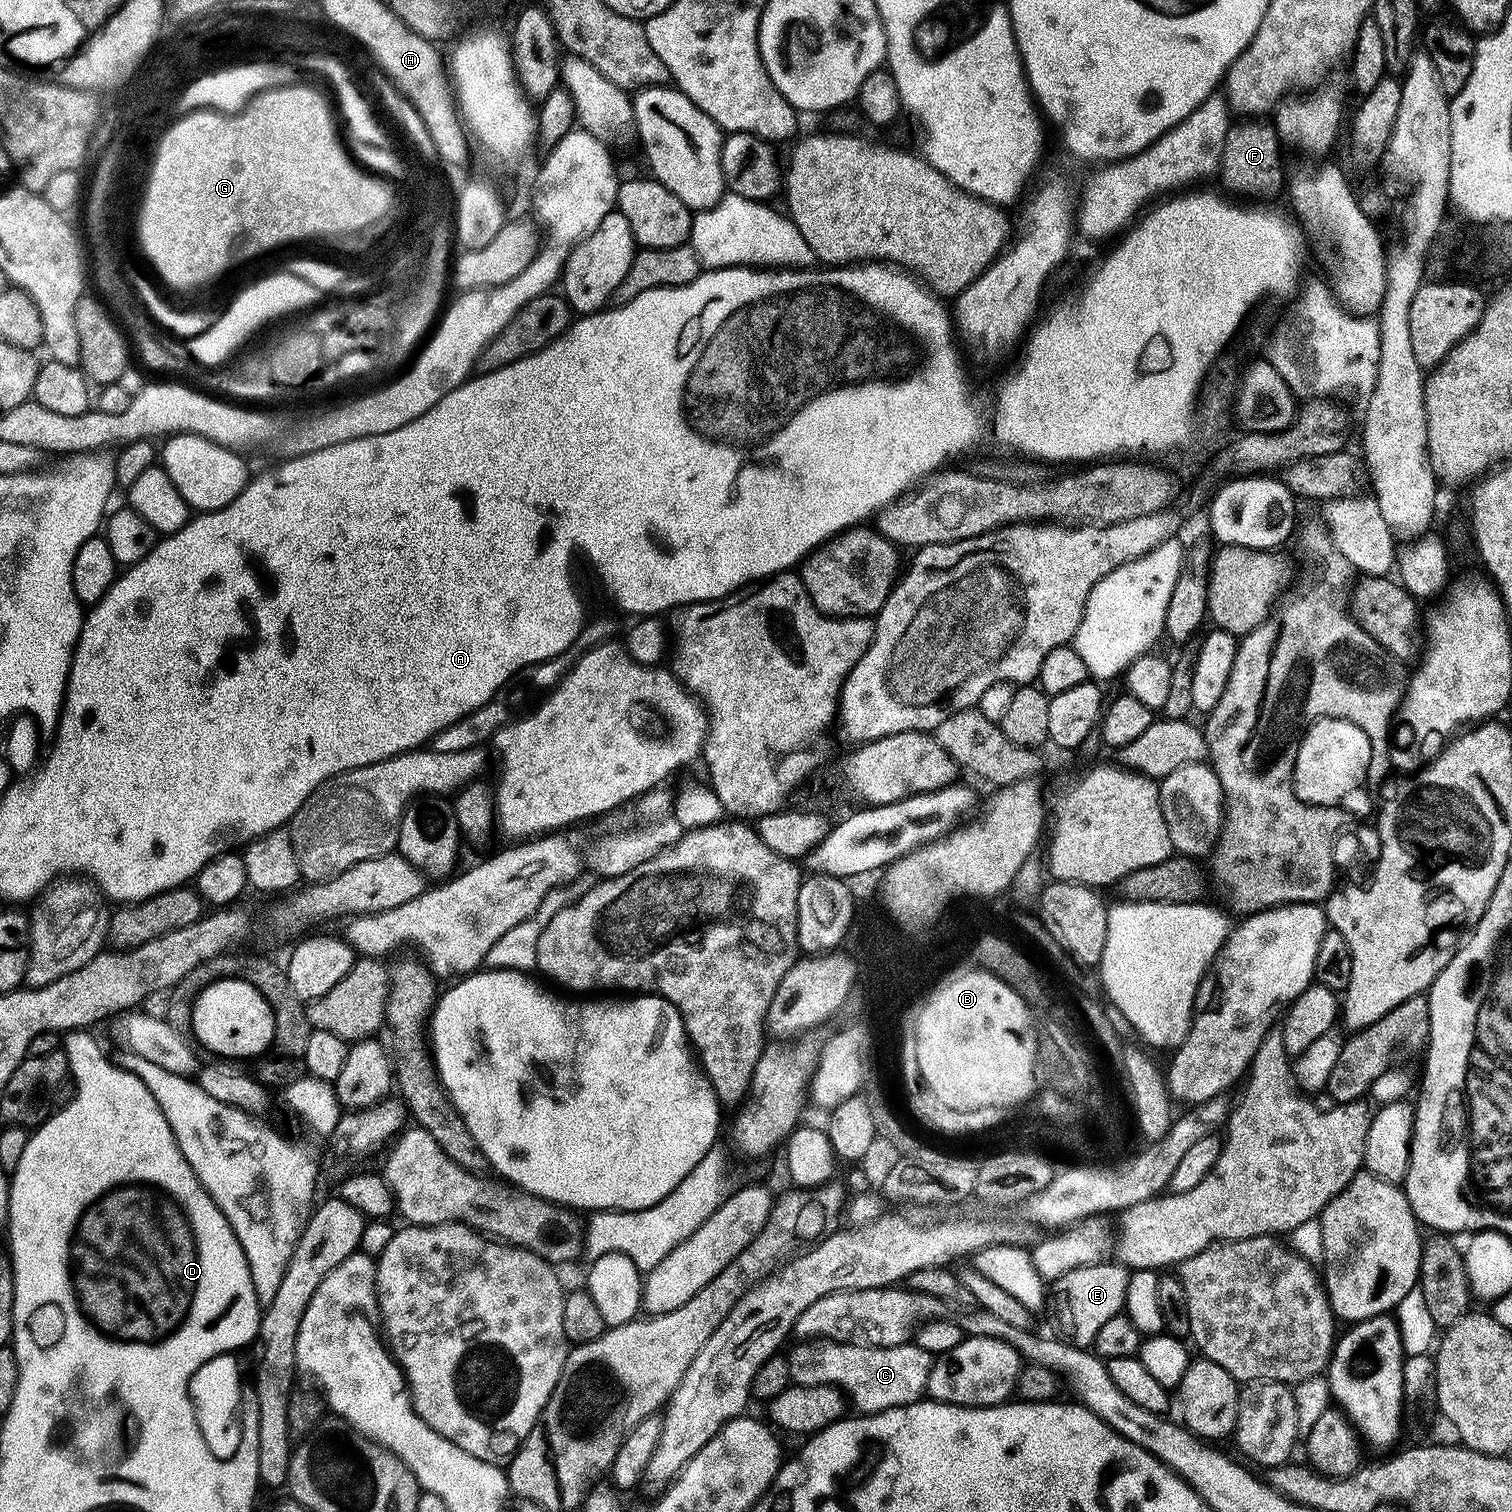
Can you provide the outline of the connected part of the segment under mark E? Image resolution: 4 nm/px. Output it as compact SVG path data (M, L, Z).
M1119 1262L1108 1263L1078 1266L1062 1274L1062 1278L1051 1281L1050 1308L1052 1304L1056 1324L1060 1327L1059 1335L1076 1348L1091 1349L1098 1338L1098 1330L1102 1330L1107 1319L1124 1312L1129 1269Z

